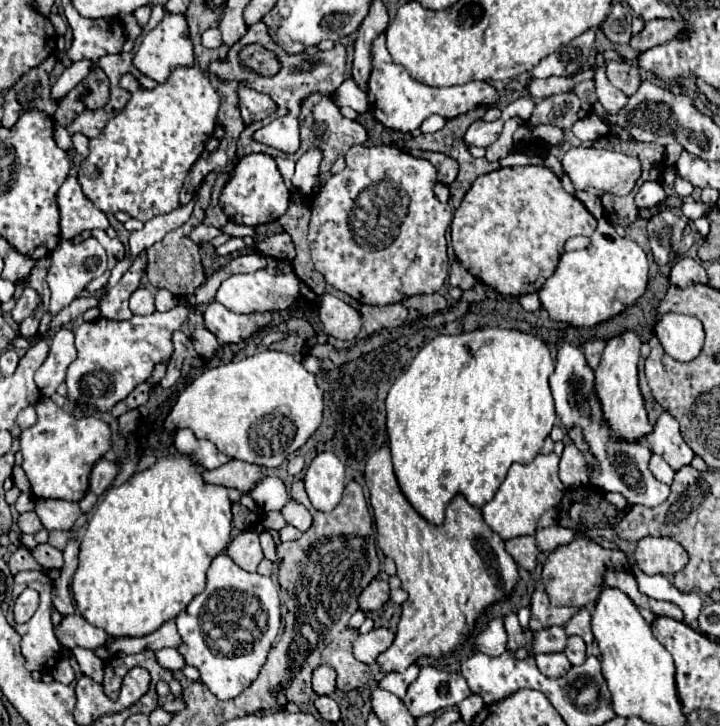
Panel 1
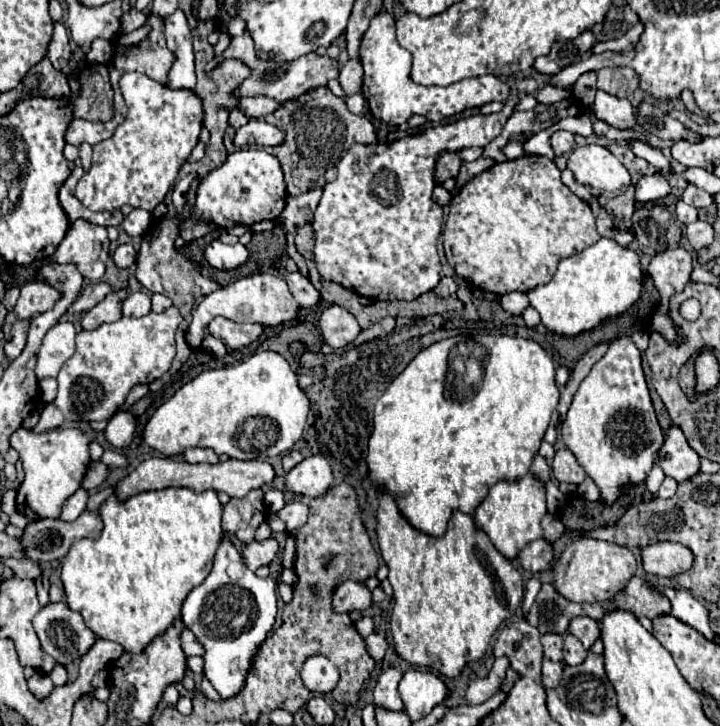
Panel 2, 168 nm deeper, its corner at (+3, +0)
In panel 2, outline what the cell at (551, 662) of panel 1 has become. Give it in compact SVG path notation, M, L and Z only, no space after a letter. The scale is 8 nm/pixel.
M543 658L543 672L541 672L541 680L545 688L553 688L559 684L561 674L563 674L565 662L553 662L549 658Z

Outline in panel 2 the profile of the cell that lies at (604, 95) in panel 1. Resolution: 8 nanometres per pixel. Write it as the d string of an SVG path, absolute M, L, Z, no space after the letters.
M603 90L597 92L597 98L593 102L593 112L599 120L619 130L627 130L635 126L635 114L633 114L631 102L627 98L617 98Z

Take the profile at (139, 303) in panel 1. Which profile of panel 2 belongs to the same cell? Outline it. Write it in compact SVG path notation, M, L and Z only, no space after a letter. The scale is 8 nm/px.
M131 292L123 302L123 316L145 316L151 312L151 296L145 292Z

